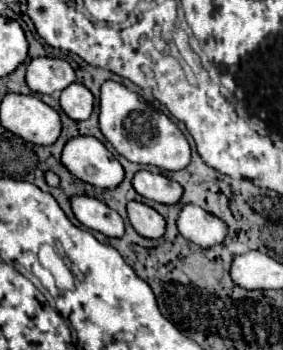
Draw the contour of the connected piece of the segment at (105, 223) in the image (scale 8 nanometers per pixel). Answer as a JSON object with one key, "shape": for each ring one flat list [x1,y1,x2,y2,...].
{"shape":[[72,195,70,207,74,217,88,229,100,231,106,237,122,237,124,235,124,221,122,217,110,209,106,203,98,201,96,197,88,195]]}

